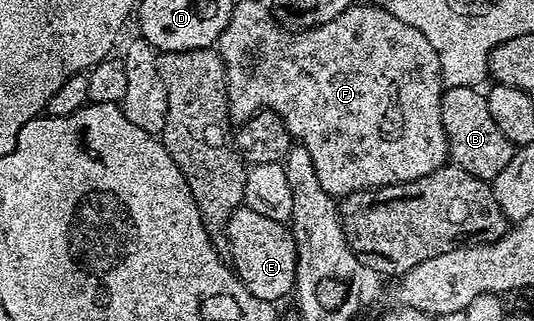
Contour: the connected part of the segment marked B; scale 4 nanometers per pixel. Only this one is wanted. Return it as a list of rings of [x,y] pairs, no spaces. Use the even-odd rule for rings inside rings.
[[[454,86],[445,88],[442,98],[442,126],[448,139],[448,154],[457,168],[474,174],[479,180],[493,181],[510,162],[514,145],[502,130],[498,130],[494,118],[490,118],[490,106],[486,106],[486,95],[479,87]]]

